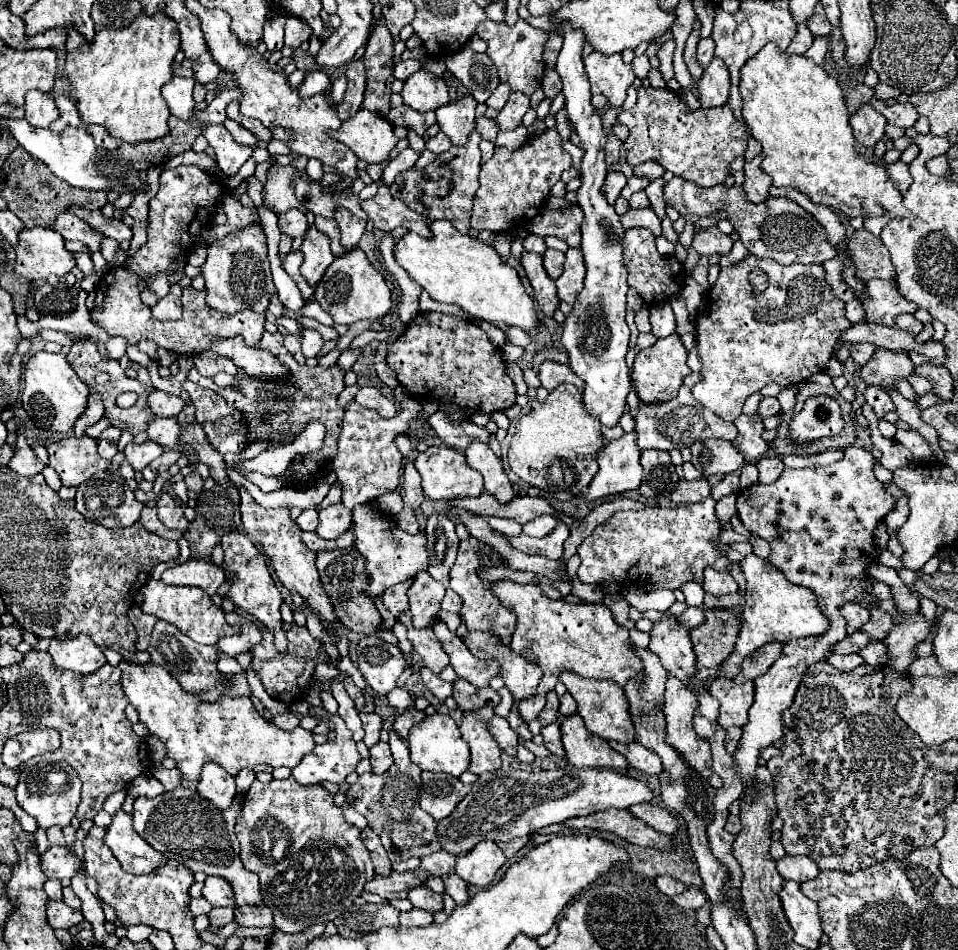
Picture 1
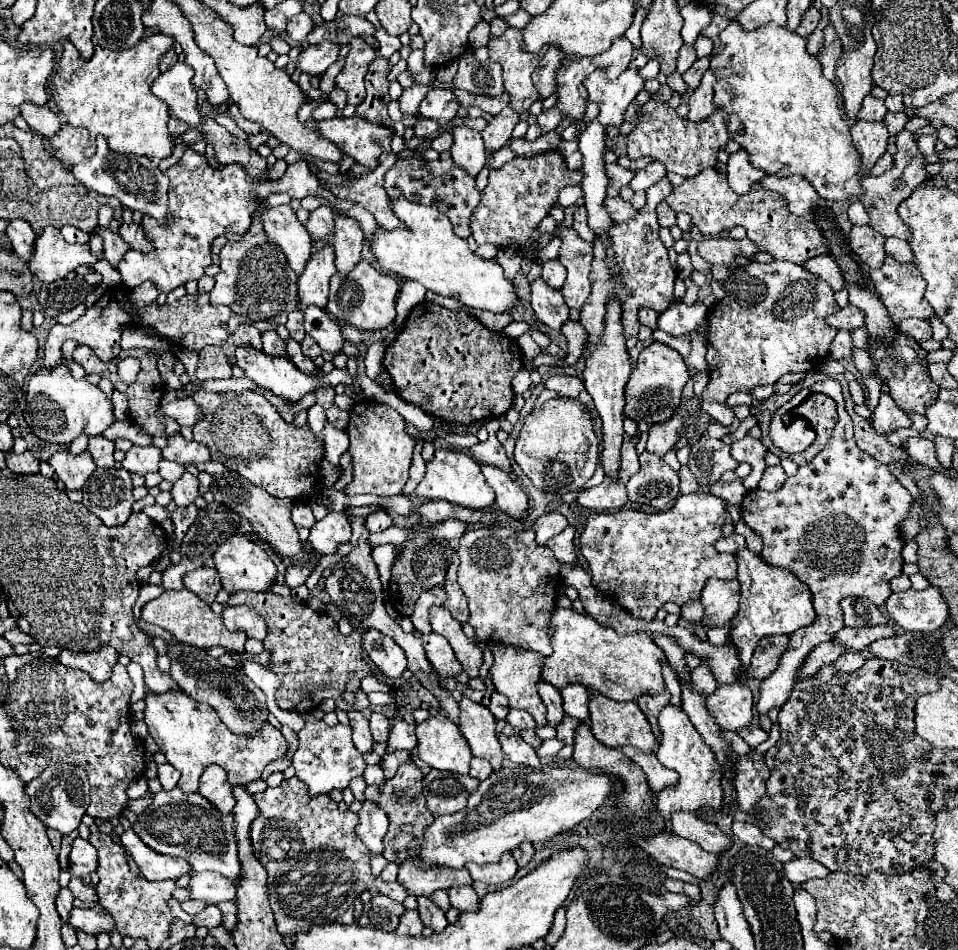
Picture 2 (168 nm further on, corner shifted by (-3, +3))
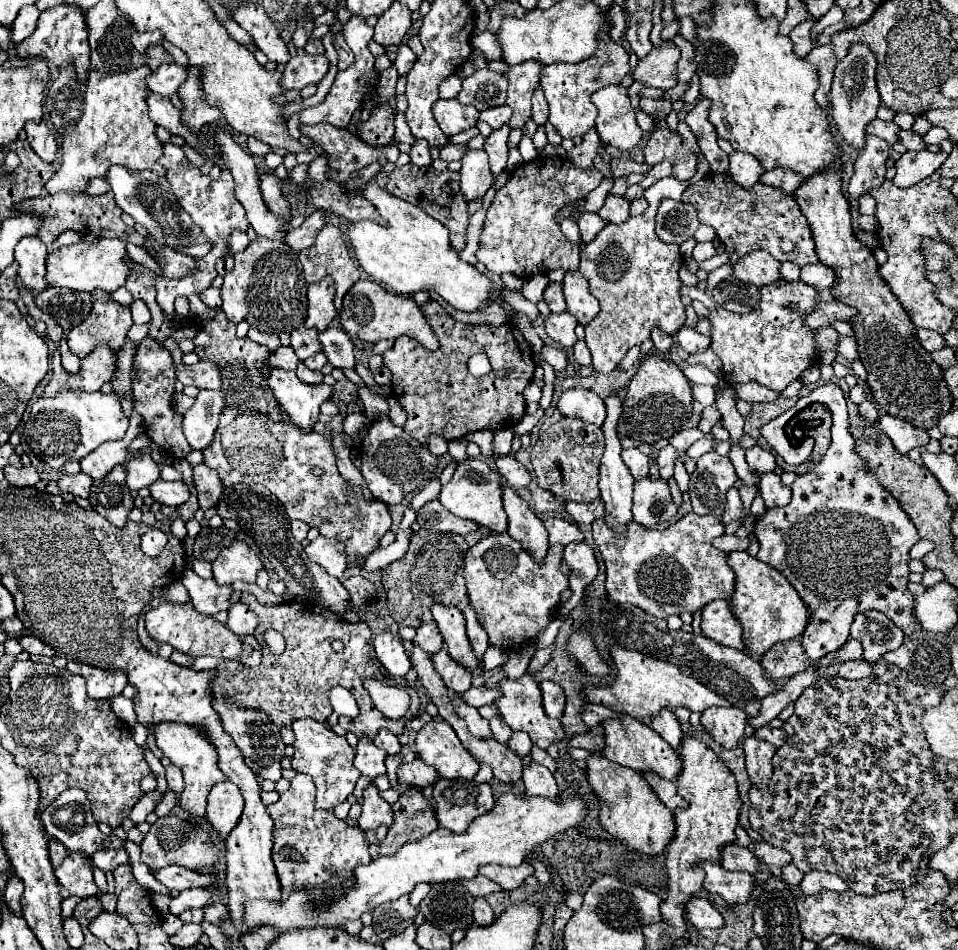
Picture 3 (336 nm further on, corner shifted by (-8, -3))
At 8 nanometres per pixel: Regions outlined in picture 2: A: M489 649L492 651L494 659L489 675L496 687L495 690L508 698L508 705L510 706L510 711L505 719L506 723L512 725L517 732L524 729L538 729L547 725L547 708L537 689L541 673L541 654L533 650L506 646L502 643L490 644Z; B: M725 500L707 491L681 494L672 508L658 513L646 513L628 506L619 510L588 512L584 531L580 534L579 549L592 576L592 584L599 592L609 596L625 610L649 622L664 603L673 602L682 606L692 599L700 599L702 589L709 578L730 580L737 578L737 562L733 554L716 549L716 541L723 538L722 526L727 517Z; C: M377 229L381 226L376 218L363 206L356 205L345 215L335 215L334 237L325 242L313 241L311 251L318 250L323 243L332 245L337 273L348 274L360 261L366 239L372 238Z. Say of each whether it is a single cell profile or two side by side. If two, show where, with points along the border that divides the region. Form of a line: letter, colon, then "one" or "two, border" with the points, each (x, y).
A: two, border (510, 709), (512, 707), (519, 707), (526, 710), (535, 721), (536, 728)
B: one
C: two, border (345, 215), (353, 217), (360, 224), (363, 234), (367, 238)

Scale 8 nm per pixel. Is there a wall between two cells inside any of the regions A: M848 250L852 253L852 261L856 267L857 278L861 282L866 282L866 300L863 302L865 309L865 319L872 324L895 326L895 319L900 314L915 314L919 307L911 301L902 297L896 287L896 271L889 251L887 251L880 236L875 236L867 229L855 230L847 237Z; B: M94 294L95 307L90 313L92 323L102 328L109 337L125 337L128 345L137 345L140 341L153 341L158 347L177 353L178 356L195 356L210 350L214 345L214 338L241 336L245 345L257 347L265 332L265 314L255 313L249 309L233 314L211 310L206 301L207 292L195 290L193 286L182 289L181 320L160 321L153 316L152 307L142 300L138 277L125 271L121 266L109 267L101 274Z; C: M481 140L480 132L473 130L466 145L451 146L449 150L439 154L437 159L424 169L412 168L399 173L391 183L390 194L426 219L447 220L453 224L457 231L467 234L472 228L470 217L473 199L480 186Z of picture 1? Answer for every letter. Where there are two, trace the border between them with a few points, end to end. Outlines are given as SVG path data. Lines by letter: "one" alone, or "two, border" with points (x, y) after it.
A: two, border (895, 281), (872, 278), (866, 282)
B: one
C: one

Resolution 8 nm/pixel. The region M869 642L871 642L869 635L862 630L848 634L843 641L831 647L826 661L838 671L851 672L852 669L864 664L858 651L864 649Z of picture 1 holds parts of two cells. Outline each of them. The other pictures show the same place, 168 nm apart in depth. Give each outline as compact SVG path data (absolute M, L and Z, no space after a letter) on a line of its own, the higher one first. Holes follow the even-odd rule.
M862 630L845 636L843 641L836 643L830 649L830 654L850 655L850 653L858 653L860 649L864 649L871 639L868 634Z
M850 653L850 655L828 654L826 661L829 665L838 671L851 672L859 665L864 664L861 655L858 653Z

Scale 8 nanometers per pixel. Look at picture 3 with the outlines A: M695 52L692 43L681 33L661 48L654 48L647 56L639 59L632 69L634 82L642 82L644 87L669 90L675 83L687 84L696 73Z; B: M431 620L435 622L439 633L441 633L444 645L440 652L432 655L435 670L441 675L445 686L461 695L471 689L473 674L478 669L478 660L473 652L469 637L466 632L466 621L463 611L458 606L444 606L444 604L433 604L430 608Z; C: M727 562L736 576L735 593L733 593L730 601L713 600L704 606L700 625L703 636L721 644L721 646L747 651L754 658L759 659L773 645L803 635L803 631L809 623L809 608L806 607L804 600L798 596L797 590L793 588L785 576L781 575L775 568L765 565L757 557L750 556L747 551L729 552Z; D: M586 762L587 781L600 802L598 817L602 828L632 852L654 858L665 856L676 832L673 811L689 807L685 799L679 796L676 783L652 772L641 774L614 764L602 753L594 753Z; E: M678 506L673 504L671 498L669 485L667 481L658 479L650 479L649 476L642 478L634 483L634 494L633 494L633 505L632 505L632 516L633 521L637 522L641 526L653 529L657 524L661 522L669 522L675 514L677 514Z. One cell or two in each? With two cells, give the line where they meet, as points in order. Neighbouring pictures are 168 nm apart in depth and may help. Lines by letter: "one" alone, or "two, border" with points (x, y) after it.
A: two, border (672, 41), (678, 53), (675, 66), (676, 71), (674, 73), (674, 78), (677, 82)
B: two, border (445, 644), (445, 650), (456, 661), (463, 664), (473, 673)
C: two, border (730, 601), (732, 614), (740, 623), (742, 641), (746, 650)
D: two, border (644, 774), (642, 777), (652, 792), (672, 811)
E: one

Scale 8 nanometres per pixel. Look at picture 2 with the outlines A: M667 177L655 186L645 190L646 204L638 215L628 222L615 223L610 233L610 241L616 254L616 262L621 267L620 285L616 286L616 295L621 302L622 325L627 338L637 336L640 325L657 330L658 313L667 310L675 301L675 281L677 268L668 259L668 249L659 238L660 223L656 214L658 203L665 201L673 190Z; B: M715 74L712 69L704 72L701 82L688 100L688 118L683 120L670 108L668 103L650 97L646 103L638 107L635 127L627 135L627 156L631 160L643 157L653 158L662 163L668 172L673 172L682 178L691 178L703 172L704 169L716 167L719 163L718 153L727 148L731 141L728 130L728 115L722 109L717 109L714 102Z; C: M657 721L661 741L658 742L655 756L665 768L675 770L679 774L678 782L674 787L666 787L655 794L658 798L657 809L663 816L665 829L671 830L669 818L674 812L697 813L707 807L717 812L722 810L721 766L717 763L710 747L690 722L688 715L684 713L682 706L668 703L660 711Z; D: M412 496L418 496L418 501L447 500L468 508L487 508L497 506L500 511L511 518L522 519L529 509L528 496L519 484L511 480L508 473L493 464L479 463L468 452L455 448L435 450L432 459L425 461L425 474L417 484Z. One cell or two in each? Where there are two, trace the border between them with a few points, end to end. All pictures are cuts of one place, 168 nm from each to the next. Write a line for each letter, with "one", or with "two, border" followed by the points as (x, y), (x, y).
A: two, border (657, 313), (649, 307), (642, 306), (637, 311), (639, 325)
B: two, border (718, 110), (700, 121), (687, 119)
C: one
D: two, border (479, 463), (479, 470), (485, 481), (493, 489), (493, 504)

